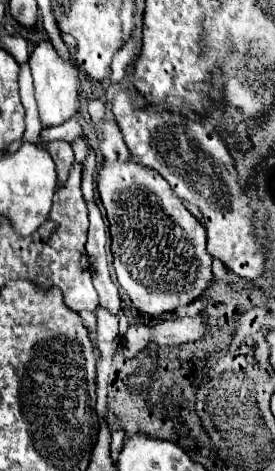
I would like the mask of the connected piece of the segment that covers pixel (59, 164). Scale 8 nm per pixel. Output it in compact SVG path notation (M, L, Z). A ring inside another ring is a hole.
M54 140L54 142L48 142L48 152L56 164L56 172L58 172L58 184L66 184L68 180L68 174L72 170L72 164L74 164L74 152L72 152L72 146L68 142L62 142L62 140Z

